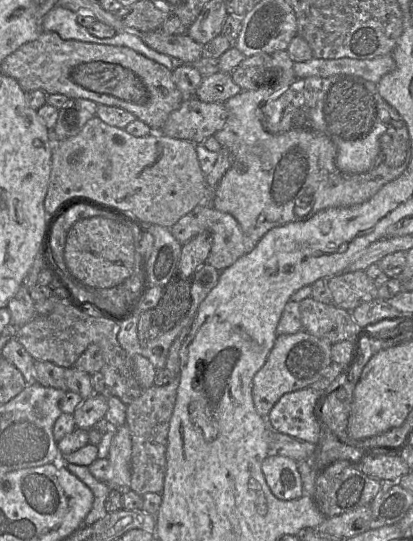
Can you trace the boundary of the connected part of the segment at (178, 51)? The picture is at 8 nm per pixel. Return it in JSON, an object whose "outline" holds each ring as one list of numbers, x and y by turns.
{"outline":[[152,31,140,34,144,43,151,49,191,64,202,58,203,45,197,43,185,34,165,34,161,31]]}

